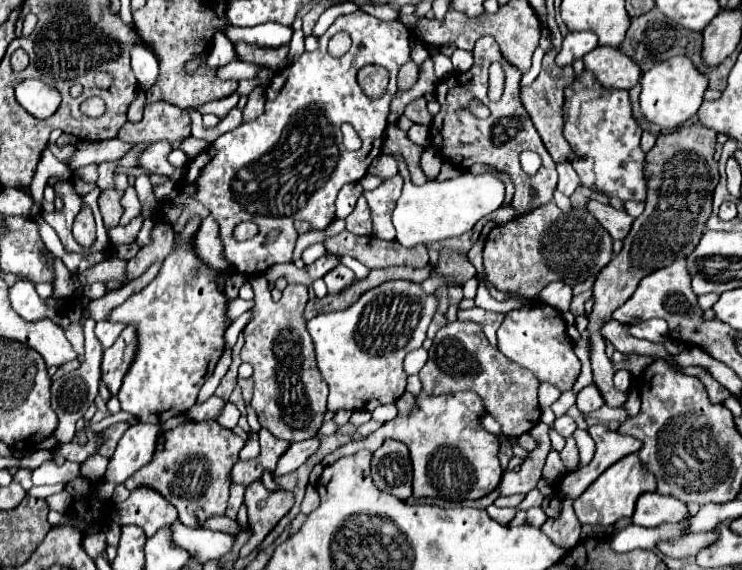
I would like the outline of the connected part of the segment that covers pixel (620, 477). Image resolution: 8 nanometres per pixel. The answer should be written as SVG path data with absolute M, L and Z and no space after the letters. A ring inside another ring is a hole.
M628 454L628 458L618 460L614 466L610 466L604 474L601 474L584 494L580 494L574 500L574 512L580 520L580 524L602 524L602 526L612 526L620 518L630 518L634 514L634 506L638 496L644 490L656 490L656 478L646 470L646 466L640 462L638 454ZM632 484L632 492L622 492Z

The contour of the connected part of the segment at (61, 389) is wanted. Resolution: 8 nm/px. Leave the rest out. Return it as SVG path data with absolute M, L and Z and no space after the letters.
M90 318L84 322L84 334L86 334L86 356L84 362L78 370L62 376L60 380L56 380L52 384L52 408L58 416L58 428L56 428L56 436L58 442L70 442L74 438L74 430L76 430L76 422L84 416L84 412L88 410L88 406L94 402L96 394L98 394L98 382L100 382L100 360L102 360L102 344L98 342L96 334L94 334L94 326L96 322Z

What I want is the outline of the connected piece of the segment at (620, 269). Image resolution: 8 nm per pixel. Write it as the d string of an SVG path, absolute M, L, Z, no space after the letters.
M694 120L688 128L678 128L672 132L662 132L654 148L646 154L646 180L648 180L648 200L646 210L634 220L630 234L624 238L624 248L618 256L610 260L608 266L596 276L594 282L594 312L588 318L590 342L592 342L592 370L594 384L600 388L604 402L612 408L624 408L626 394L614 388L614 366L604 354L604 338L600 326L612 316L612 312L634 294L638 282L662 266L674 260L686 258L690 250L702 238L706 220L712 214L712 194L718 184L718 164L714 162L716 132L706 128L702 122Z

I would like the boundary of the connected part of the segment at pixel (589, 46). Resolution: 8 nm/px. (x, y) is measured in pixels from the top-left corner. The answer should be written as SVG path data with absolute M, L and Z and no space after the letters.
M582 30L582 32L568 32L564 42L562 42L562 50L558 54L558 64L560 66L568 66L578 58L584 58L584 54L588 54L590 50L594 50L598 46L598 36L592 30Z

